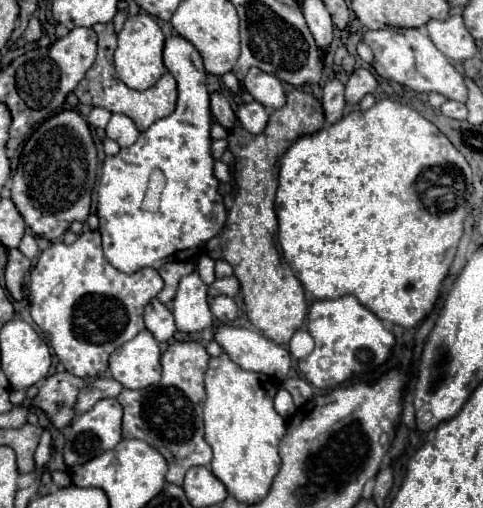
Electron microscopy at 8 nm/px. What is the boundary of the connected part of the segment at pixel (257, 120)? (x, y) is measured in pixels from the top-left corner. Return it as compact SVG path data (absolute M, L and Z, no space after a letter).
M248 102L238 108L238 120L248 132L260 134L268 122L268 114L260 102Z

